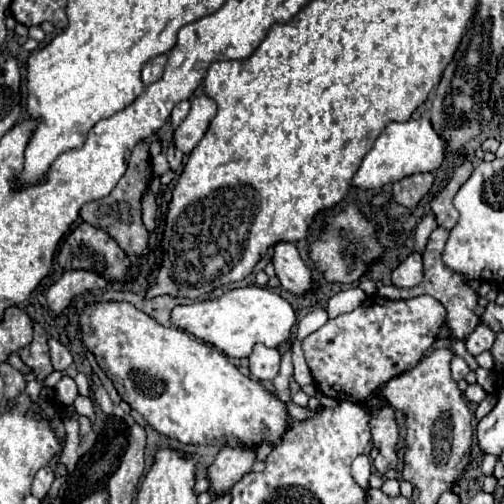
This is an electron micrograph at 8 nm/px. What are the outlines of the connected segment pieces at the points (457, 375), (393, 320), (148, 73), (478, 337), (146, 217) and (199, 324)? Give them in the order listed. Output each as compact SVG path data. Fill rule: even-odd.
M453 357L453 361L451 361L451 373L453 373L453 379L455 381L461 381L461 379L465 379L467 375L469 375L469 365L467 365L467 361L465 359L461 359L461 357Z
M371 295L351 313L329 319L321 329L301 341L305 361L323 395L337 401L353 401L361 405L369 403L365 405L371 411L369 425L373 441L379 447L379 457L373 465L379 473L397 465L395 445L399 433L391 405L377 397L377 389L381 383L413 369L419 363L421 355L433 345L443 321L443 305L429 295L419 295L407 301L389 301L379 295Z
M159 55L159 59L151 59L145 67L143 67L143 85L149 85L153 81L157 81L163 75L167 63L167 55Z
M479 325L479 327L465 339L465 347L467 347L467 351L469 351L473 357L477 357L479 353L489 351L491 345L493 345L493 341L495 341L495 333L493 333L489 327Z
M151 189L145 191L143 201L141 201L141 207L143 207L143 223L145 223L145 227L147 227L147 229L155 229L157 203L155 203L155 195L151 193Z
M259 285L231 289L219 299L199 301L193 305L179 305L171 313L175 327L211 343L229 357L249 357L257 343L265 347L281 347L291 337L291 327L297 323L293 307L275 291Z

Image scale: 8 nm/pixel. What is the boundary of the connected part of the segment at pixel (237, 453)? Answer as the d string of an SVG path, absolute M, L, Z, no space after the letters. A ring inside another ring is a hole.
M223 447L215 459L215 463L209 467L209 479L211 479L211 491L215 495L227 493L245 473L251 471L251 465L255 463L255 449L253 447Z

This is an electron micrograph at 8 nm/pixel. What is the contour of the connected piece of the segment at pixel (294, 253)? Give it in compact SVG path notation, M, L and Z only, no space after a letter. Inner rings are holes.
M277 243L273 247L273 265L283 289L291 295L303 295L319 289L313 279L313 271L299 257L299 251L293 243Z

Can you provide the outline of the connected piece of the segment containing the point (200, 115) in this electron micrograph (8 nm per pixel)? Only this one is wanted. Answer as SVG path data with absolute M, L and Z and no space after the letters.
M201 95L191 99L191 111L185 117L185 121L175 129L173 141L183 153L191 153L193 147L203 139L211 119L215 117L215 101Z

